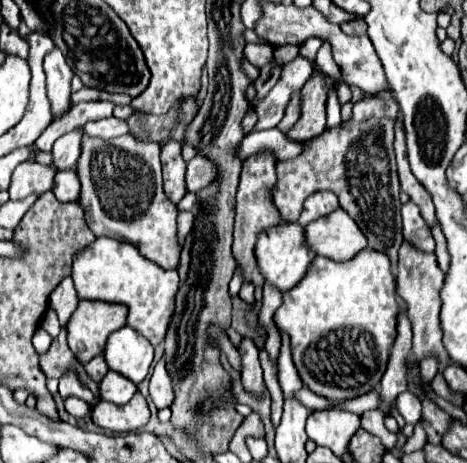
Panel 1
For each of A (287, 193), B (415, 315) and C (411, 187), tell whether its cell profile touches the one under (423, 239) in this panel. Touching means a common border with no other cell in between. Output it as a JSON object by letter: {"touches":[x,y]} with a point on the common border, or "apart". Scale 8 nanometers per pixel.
{"A":{"touches":[401,223]},"B":{"touches":[417,247]},"C":{"touches":[420,213]}}

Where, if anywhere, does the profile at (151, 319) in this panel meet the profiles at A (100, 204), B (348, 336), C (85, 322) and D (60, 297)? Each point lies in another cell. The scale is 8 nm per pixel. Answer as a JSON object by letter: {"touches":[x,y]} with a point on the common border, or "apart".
{"A":{"touches":[138,251]},"B":"apart","C":{"touches":[110,302]},"D":{"touches":[74,287]}}

